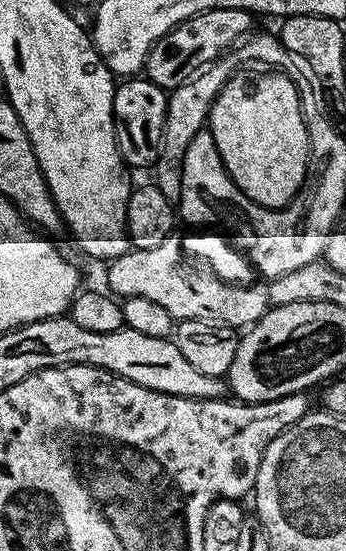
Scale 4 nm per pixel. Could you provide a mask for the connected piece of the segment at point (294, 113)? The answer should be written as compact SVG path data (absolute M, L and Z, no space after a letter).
M238 71L230 77L213 100L207 128L215 139L215 147L219 147L219 155L233 182L255 203L268 209L284 209L300 194L301 186L307 181L311 168L309 128L301 112L297 84L287 75L276 71L257 72L261 73Z

